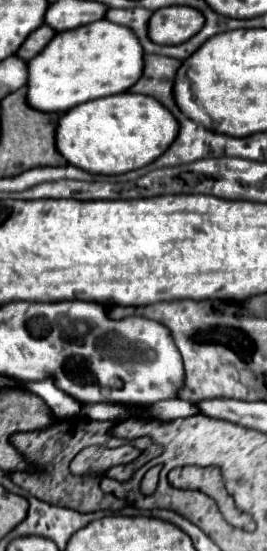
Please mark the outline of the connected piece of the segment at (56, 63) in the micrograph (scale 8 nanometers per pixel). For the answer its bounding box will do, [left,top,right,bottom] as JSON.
[29,20,143,112]

